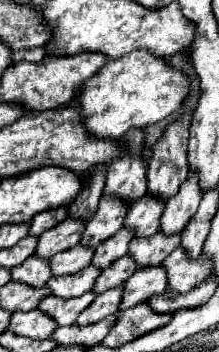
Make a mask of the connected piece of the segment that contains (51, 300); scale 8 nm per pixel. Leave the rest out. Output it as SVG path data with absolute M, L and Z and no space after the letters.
M88 291L86 295L78 297L78 299L68 299L68 301L62 301L54 295L46 295L40 303L38 303L38 309L46 315L50 315L56 325L74 325L80 311L84 311L92 301L94 301L94 293Z

